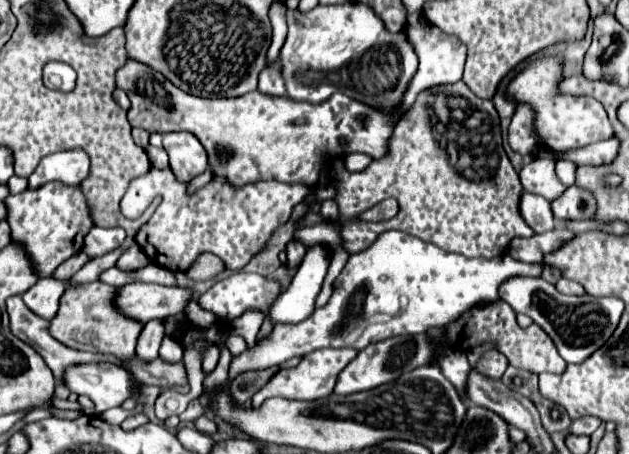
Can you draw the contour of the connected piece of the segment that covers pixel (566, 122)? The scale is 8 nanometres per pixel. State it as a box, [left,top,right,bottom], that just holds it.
[505,57,613,153]

